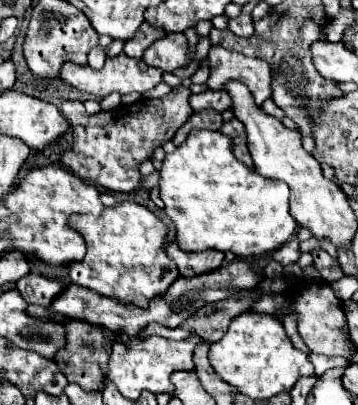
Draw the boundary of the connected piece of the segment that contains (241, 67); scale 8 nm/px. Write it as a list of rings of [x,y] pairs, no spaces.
[[[212,45],[208,53],[210,77],[208,89],[222,91],[228,81],[244,83],[254,95],[256,105],[262,105],[272,95],[270,89],[270,65],[264,59],[246,57],[238,51],[228,51],[220,45]]]

